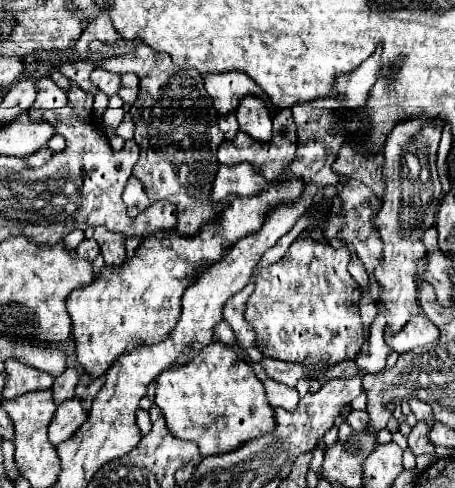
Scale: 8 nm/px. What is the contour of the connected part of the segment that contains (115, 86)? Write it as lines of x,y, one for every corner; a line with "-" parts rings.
95,68
91,72
91,82
101,90
105,92
107,96
113,96
117,90
119,90
119,80
121,76
115,74
115,72
107,72
103,68

